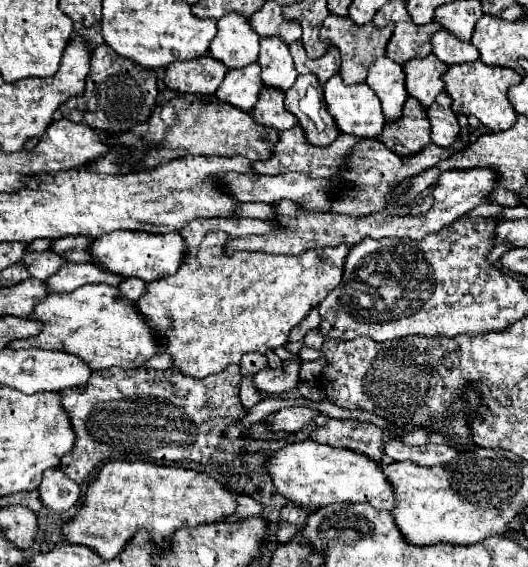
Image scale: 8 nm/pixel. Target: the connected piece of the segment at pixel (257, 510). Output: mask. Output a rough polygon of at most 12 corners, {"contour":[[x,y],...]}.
{"contour":[[238,495],[236,511],[222,521],[234,523],[262,513],[262,505]]}

